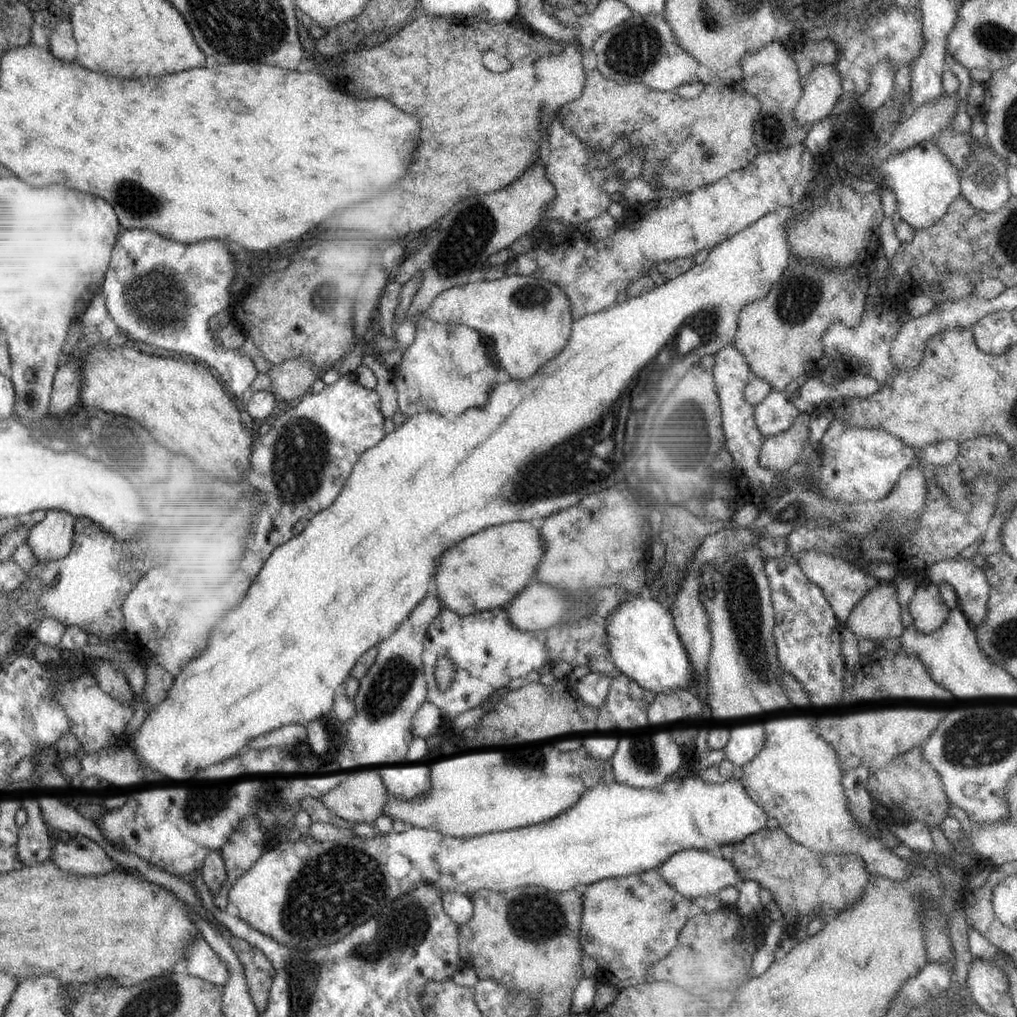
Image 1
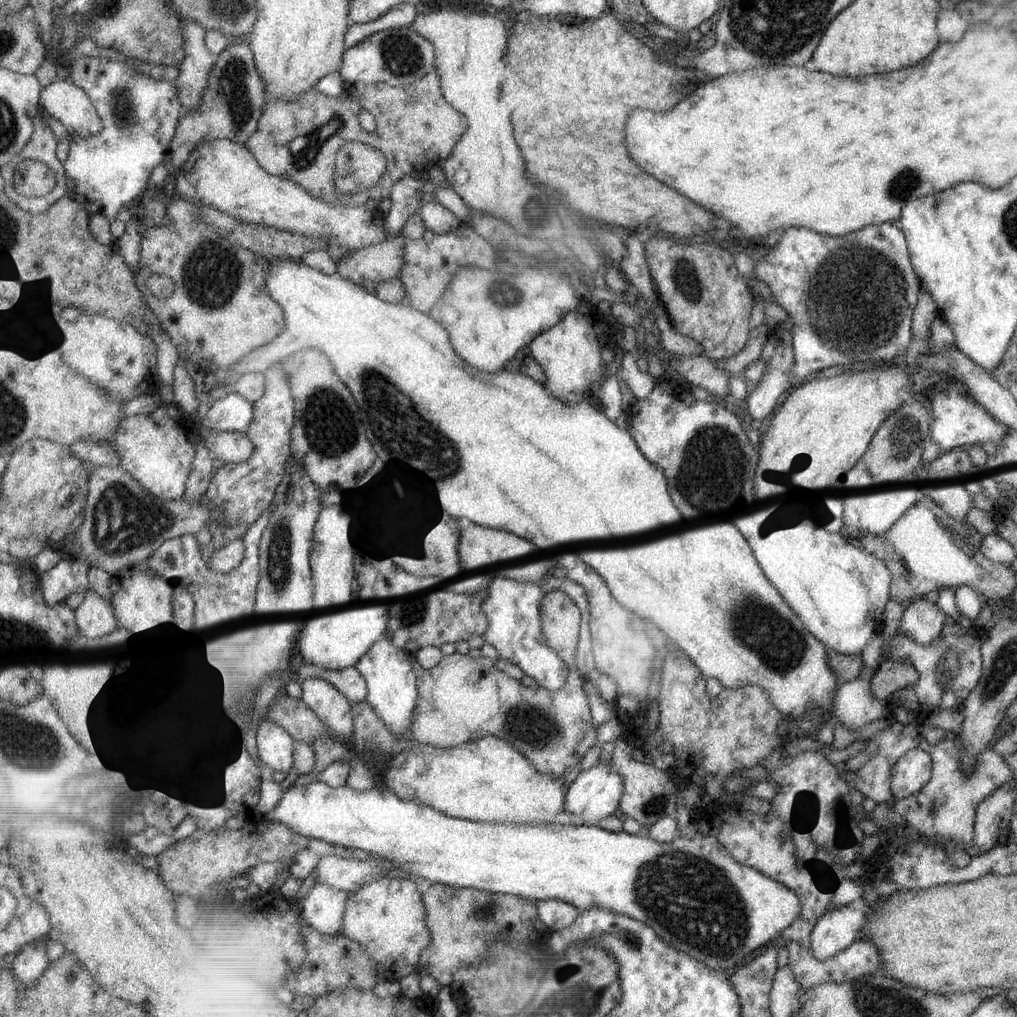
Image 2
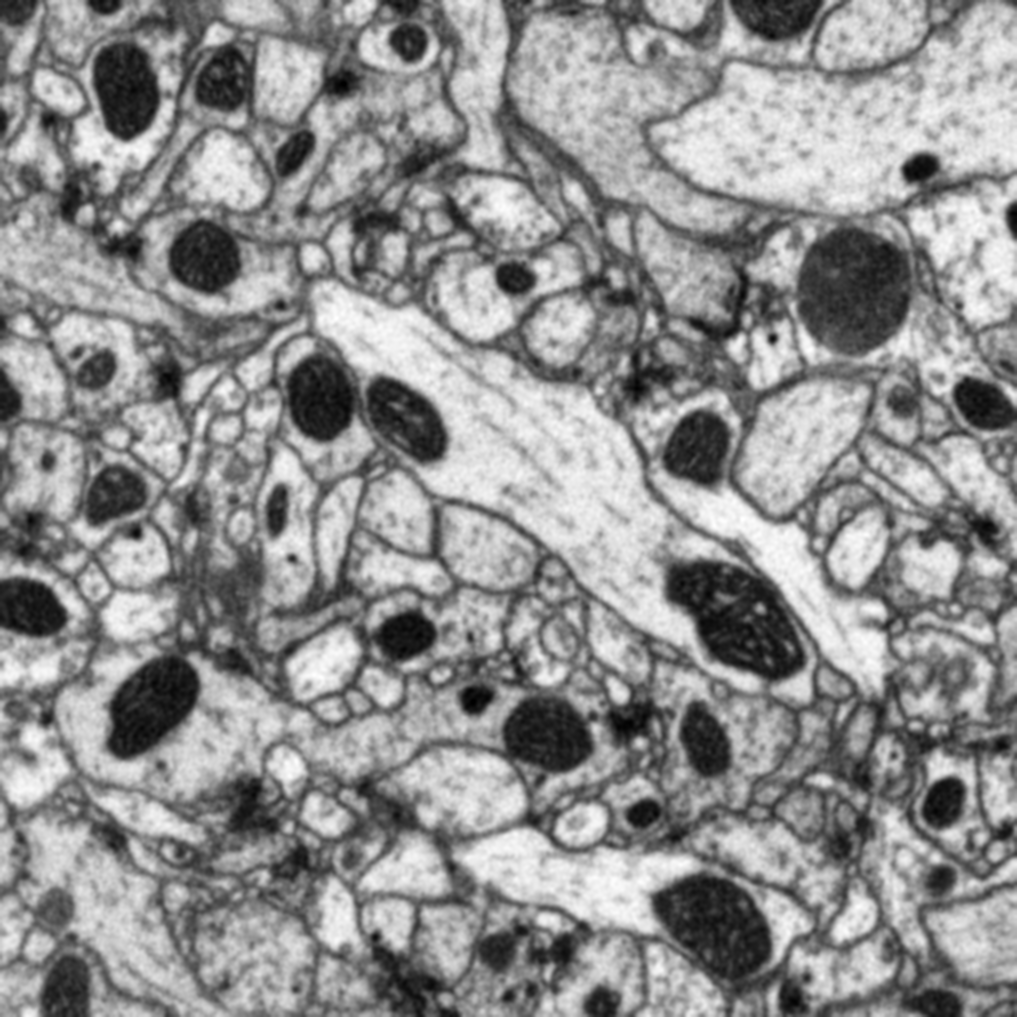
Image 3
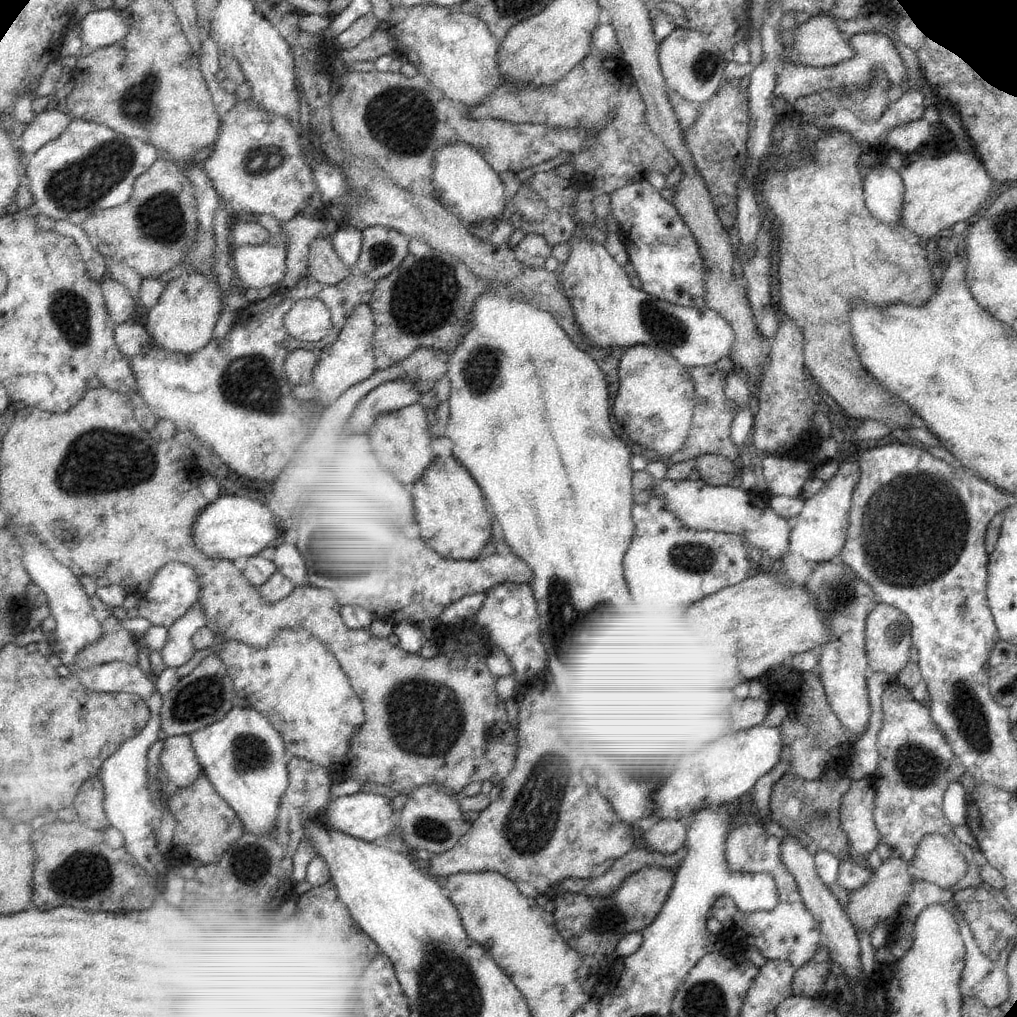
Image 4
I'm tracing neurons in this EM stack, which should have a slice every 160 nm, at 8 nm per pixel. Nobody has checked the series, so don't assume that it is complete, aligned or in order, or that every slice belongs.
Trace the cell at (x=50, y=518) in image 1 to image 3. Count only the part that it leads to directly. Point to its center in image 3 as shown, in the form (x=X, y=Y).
(x=916, y=479)

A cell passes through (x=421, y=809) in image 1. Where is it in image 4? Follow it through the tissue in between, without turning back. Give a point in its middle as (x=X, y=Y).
(x=296, y=682)

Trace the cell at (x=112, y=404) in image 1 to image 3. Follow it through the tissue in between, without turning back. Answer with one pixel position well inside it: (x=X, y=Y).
(x=797, y=432)

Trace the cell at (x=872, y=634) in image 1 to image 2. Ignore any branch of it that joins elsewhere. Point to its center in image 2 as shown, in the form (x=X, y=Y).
(x=147, y=605)

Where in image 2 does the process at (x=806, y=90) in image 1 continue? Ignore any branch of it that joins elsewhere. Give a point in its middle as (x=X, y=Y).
(x=200, y=60)

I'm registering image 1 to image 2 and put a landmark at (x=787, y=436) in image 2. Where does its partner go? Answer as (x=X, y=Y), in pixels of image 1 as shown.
(x=233, y=426)

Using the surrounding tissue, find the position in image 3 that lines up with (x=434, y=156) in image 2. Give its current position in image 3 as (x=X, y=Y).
(x=433, y=150)

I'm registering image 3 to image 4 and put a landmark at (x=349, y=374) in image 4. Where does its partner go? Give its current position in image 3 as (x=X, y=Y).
(x=301, y=491)

